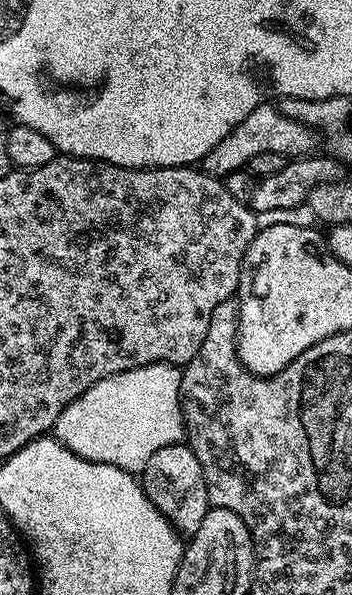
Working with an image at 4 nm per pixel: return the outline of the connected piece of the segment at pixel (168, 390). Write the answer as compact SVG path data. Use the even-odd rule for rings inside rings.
M150 363L144 367L134 367L121 375L110 375L91 386L89 391L81 393L61 413L57 424L57 438L73 453L84 455L89 461L121 465L124 471L138 472L147 456L157 453L170 443L183 443L181 432L181 381L182 370L174 363L156 365Z

